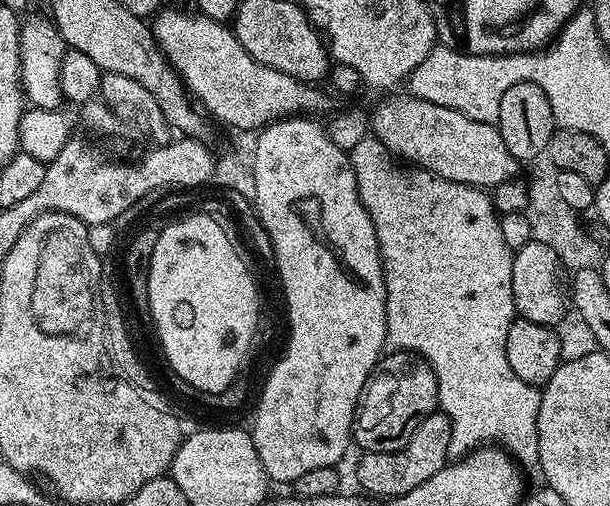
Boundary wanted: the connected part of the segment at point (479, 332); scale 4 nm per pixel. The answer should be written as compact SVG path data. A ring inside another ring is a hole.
M375 137L363 138L349 151L351 166L356 173L358 196L374 224L376 239L380 245L380 263L384 269L386 284L386 332L387 345L396 352L411 352L419 356L431 366L438 380L438 396L436 401L439 409L450 420L452 432L448 436L446 449L459 460L481 444L495 444L511 454L517 462L525 467L535 467L539 463L538 456L538 408L540 407L540 390L526 384L526 380L518 380L514 376L514 368L510 368L510 360L506 360L506 332L510 332L510 324L517 317L514 304L514 288L512 287L512 255L514 253L506 240L502 240L500 220L487 191L481 187L458 184L456 181L442 180L421 170L408 171L394 166L387 150ZM396 178L408 178L408 186L412 186L412 202L404 202L404 190L396 190Z

